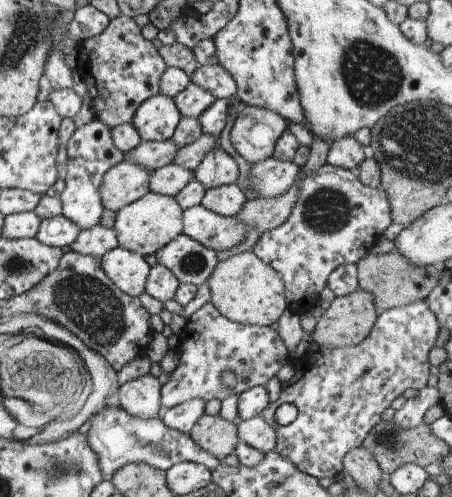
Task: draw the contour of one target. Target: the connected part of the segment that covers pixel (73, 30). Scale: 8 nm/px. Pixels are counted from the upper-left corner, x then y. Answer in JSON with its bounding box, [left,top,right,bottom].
[66,1,111,41]

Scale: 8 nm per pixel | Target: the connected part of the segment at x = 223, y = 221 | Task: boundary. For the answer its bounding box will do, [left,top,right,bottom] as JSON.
[183,204,249,253]

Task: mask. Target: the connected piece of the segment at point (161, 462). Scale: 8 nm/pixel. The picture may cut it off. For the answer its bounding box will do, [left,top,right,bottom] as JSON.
[87,407,221,481]

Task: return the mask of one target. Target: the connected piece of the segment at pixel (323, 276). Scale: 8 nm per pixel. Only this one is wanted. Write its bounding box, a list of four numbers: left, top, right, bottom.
[253,163,391,316]

